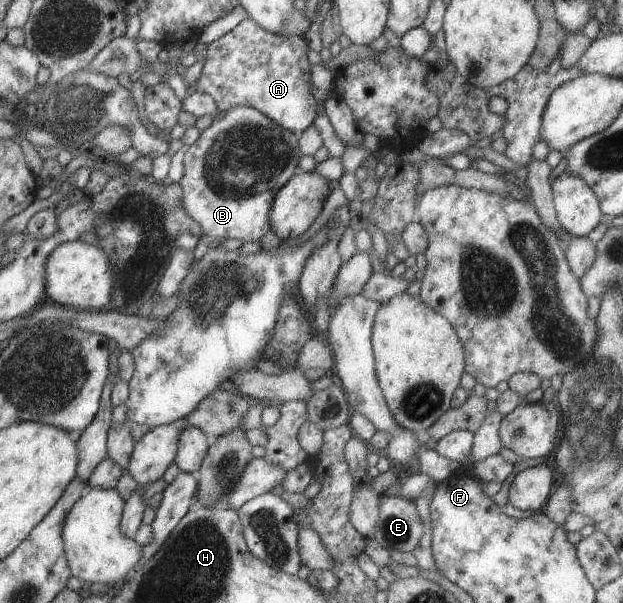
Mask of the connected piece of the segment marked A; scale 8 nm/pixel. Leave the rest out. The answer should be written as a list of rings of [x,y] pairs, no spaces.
[[[248,17],[208,44],[203,67],[196,79],[195,91],[210,95],[218,111],[225,111],[233,106],[251,106],[281,127],[300,134],[318,116],[315,112],[316,99],[311,96],[309,84],[303,77],[310,69],[307,51],[308,47],[302,36],[274,34],[259,27]]]

